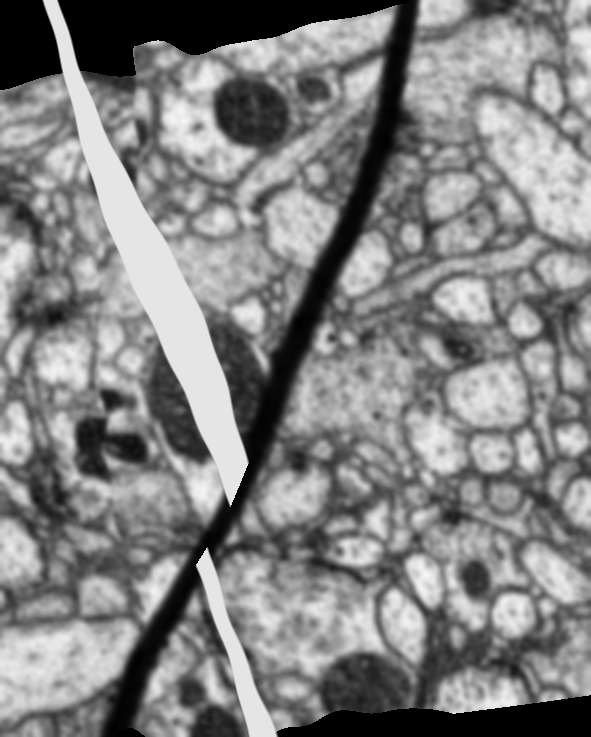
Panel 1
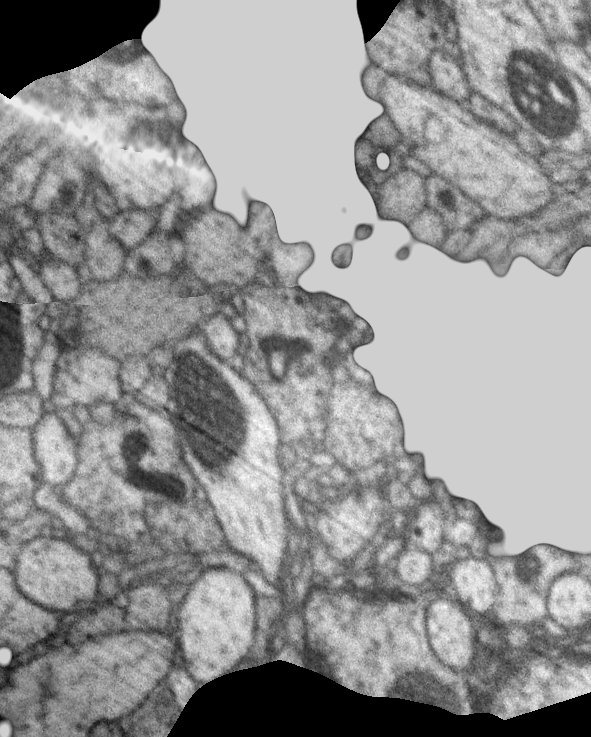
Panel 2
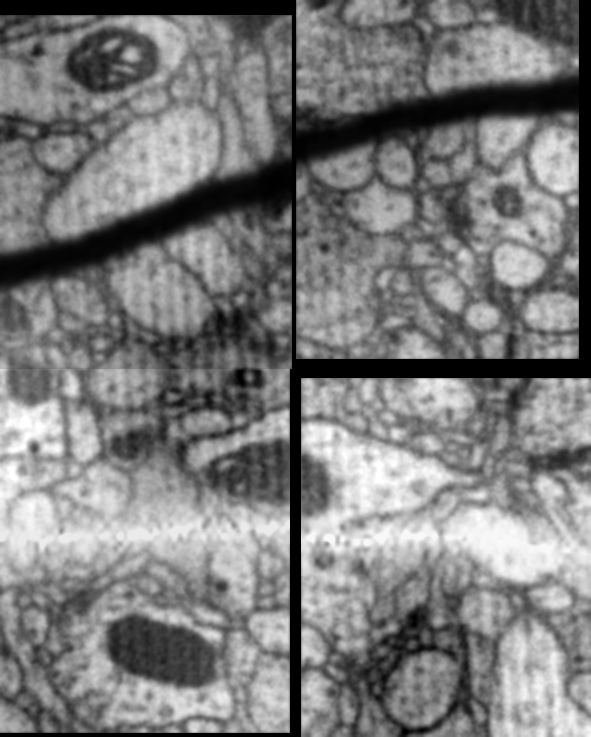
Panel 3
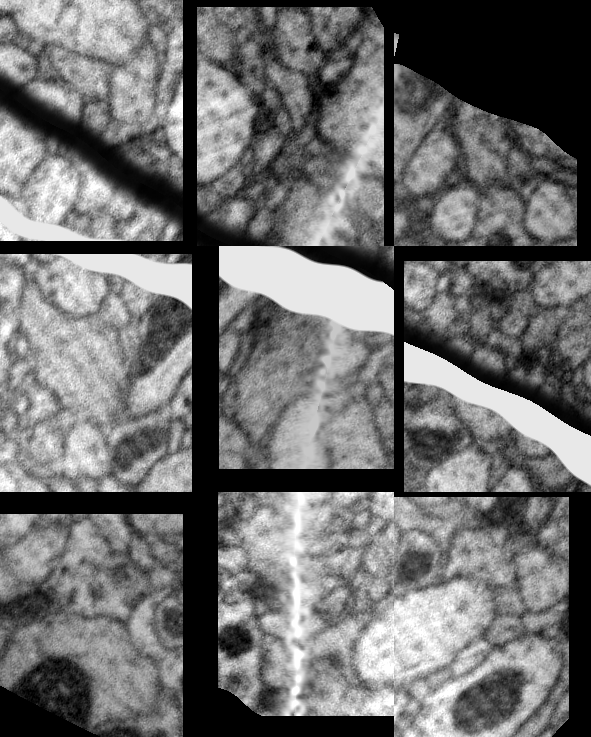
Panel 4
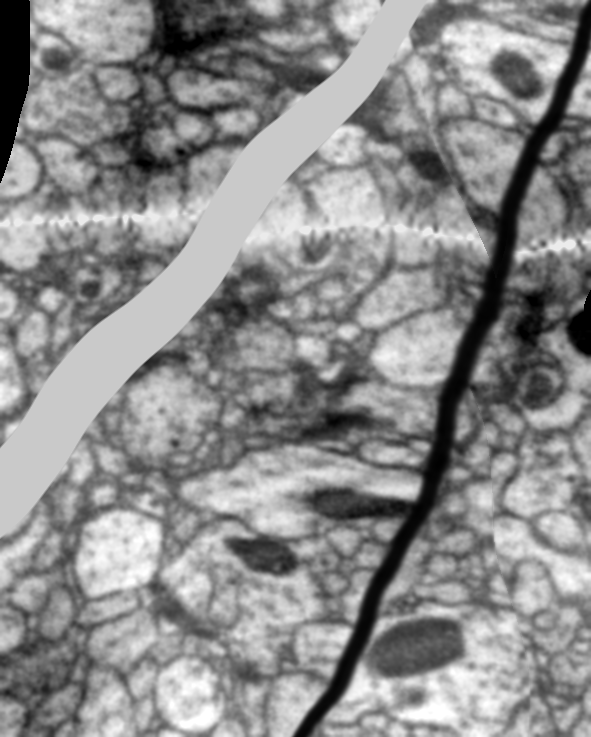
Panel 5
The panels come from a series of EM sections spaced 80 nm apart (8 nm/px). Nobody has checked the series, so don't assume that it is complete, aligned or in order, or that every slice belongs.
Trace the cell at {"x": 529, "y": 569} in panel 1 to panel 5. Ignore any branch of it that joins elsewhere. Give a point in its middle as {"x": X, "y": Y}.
{"x": 71, "y": 167}

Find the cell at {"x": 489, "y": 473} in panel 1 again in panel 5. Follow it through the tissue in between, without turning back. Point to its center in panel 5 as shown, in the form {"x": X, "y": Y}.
{"x": 164, "y": 193}

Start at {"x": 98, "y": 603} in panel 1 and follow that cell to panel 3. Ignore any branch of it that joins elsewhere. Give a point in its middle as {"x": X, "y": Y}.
{"x": 486, "y": 613}

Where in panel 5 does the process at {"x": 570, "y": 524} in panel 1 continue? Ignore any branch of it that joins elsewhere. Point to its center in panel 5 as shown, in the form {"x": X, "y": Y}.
{"x": 120, "y": 84}

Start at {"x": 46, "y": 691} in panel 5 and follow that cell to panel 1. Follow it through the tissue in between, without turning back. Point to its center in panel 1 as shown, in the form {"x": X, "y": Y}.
{"x": 86, "y": 733}

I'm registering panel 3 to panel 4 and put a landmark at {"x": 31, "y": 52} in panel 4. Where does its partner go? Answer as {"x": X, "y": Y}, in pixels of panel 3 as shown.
{"x": 474, "y": 730}

